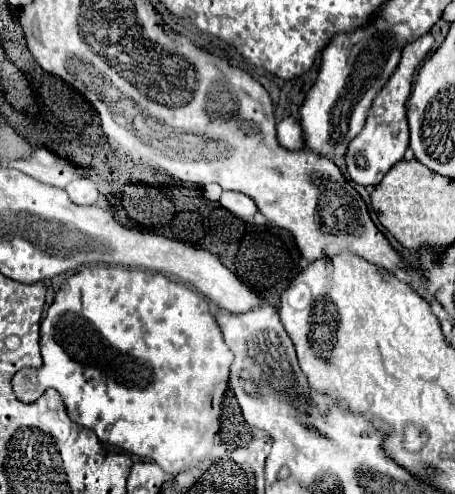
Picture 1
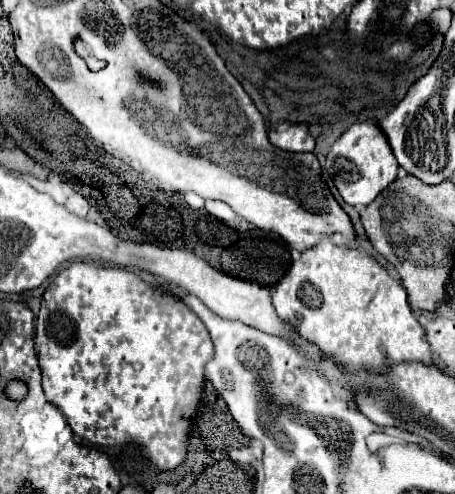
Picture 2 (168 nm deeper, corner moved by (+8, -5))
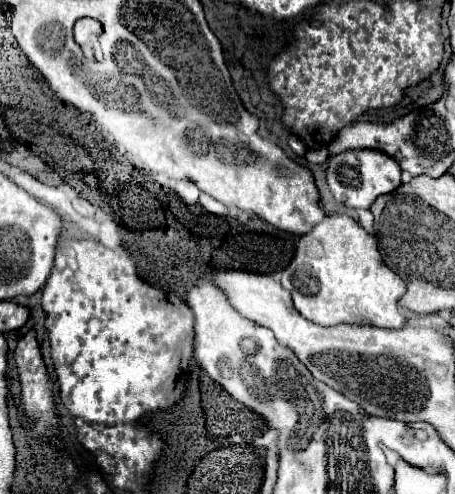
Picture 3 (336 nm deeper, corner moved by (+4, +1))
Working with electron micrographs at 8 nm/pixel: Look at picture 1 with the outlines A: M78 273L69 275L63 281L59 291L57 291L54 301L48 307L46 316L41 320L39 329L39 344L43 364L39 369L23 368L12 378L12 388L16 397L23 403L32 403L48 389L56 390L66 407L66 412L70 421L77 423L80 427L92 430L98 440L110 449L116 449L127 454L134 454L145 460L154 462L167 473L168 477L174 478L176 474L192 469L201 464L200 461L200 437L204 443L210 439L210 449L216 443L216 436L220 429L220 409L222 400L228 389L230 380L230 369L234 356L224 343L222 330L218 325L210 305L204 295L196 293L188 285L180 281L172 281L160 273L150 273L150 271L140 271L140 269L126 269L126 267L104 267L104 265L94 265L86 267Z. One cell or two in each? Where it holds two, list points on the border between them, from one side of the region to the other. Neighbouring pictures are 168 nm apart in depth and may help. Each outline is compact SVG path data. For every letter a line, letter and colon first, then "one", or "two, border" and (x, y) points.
A: one

